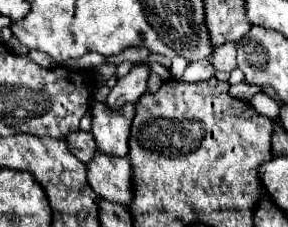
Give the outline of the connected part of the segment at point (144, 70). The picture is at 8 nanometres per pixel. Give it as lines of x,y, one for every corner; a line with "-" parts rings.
135,63
127,75
117,79
117,85
107,97
107,105
111,109
121,109
123,103
137,103
137,99
147,91
149,75
151,67
147,63

